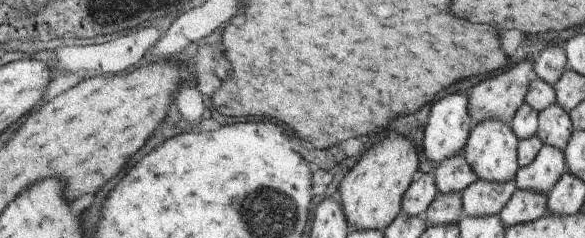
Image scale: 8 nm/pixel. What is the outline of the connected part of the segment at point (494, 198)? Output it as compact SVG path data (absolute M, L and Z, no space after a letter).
M479 178L475 185L464 191L465 216L499 215L517 193L518 180L516 179L511 179L511 183L491 183Z

